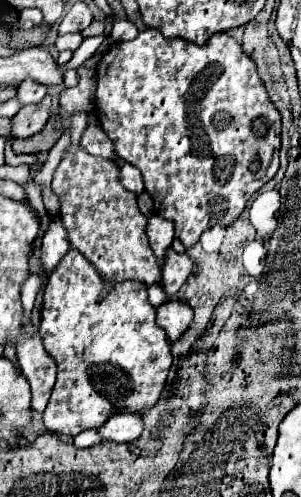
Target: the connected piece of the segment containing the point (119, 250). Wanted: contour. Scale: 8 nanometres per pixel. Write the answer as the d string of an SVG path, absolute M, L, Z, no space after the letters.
M67 152L63 156L61 164L57 166L53 174L53 192L59 196L61 202L61 220L69 236L71 248L77 248L101 274L105 288L103 288L103 298L109 294L109 290L125 280L143 280L145 284L159 284L161 282L161 268L157 264L155 254L149 248L149 240L145 234L147 228L147 218L139 212L137 206L137 194L129 192L121 186L119 182L119 168L113 166L113 162L105 158L91 156L87 152Z

